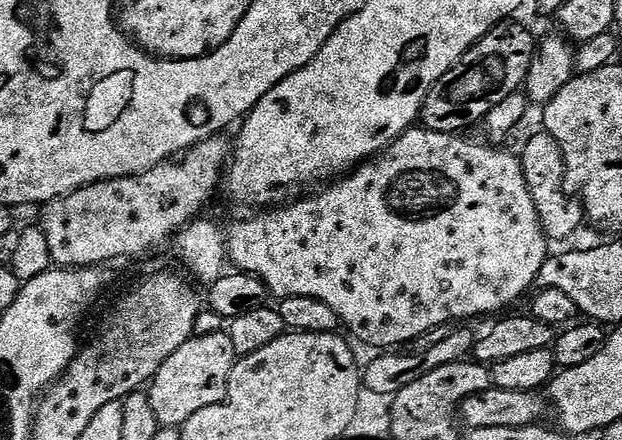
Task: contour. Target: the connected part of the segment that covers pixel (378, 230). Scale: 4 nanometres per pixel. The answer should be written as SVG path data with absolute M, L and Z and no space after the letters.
M423 125L412 126L385 151L359 164L347 177L329 182L323 189L309 193L287 205L265 210L261 214L264 215L261 219L240 223L232 232L229 230L226 242L231 266L233 263L236 266L233 268L239 269L243 274L258 277L277 300L286 297L314 297L318 301L326 301L326 305L330 305L330 309L338 313L346 331L348 327L347 334L353 340L361 339L372 347L380 347L376 349L396 349L401 345L411 344L419 335L425 335L430 329L446 327L457 321L468 321L464 319L472 319L475 315L495 316L497 313L507 312L511 308L508 307L511 303L518 302L524 294L527 296L533 290L538 273L550 254L550 240L538 221L538 213L534 209L534 201L530 197L530 189L526 185L519 158L508 151L479 147L478 144L464 138L468 137L461 137L456 133L429 131Z

